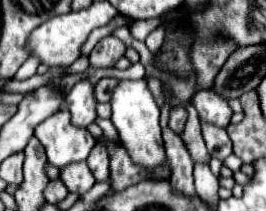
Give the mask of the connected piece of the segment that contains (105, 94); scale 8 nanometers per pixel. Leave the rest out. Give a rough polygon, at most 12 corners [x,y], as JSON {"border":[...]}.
{"border":[[101,78],[95,84],[97,100],[109,102],[111,90],[119,84],[115,78]]}

